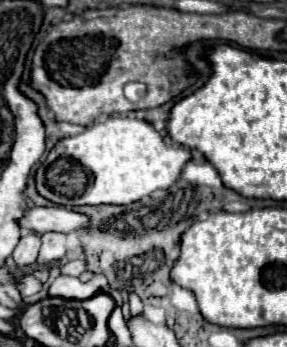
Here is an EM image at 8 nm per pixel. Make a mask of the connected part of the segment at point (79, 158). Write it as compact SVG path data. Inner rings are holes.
M108 117L86 127L84 133L60 139L36 169L36 191L64 207L130 205L156 189L176 183L190 151L166 145L152 125L132 117Z

